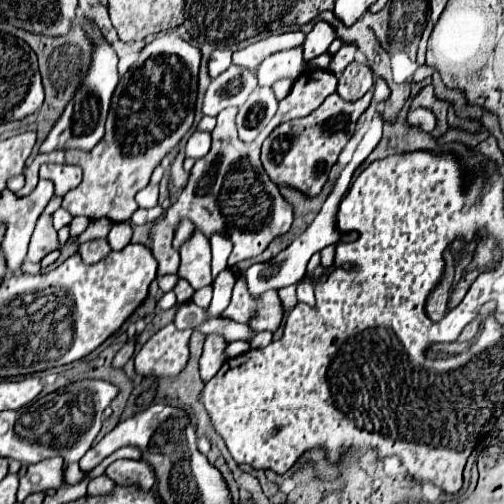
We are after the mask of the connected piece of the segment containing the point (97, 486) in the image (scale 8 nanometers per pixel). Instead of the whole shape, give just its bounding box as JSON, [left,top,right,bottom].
[88,475,114,495]

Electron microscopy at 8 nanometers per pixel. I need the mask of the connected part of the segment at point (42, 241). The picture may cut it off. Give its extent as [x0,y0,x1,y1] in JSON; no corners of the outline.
[28,213,58,263]

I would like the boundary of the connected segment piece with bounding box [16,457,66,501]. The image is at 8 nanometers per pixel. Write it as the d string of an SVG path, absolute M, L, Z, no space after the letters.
M53 457L31 464L26 475L19 477L18 501L24 501L28 495L46 489L59 489L66 484L62 473L63 459Z

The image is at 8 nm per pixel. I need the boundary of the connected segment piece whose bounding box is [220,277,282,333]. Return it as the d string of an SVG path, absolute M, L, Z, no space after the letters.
M238 277L232 293L230 305L220 315L224 319L232 319L238 323L246 323L252 331L276 331L282 323L282 307L276 291L268 291L260 297L252 297L248 293L246 281Z

